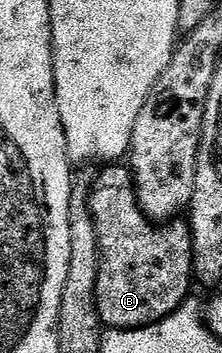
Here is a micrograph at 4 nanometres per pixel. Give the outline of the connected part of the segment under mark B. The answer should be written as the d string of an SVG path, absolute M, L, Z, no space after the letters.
M117 166L106 168L109 169L101 177L93 180L89 200L99 249L95 316L109 330L146 328L186 303L189 279L192 281L195 276L193 234L185 222L158 226L146 219L135 205L130 185L121 184Z

